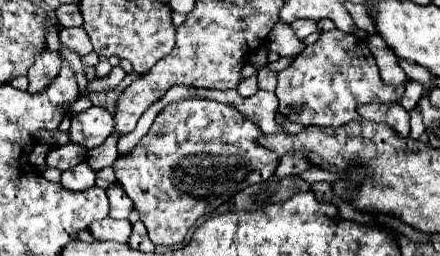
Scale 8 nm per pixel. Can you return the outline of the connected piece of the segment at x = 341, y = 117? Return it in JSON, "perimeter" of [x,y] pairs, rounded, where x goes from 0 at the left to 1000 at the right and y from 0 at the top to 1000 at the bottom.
{"perimeter":[[[770,113],[739,121],[720,168],[698,176],[670,238],[630,285],[634,324],[625,371],[634,387],[634,434],[666,480],[775,496],[802,465],[816,465],[811,418],[825,402],[898,402],[902,371],[916,379],[920,332],[875,332],[861,301],[857,246],[834,184],[834,160],[780,129]]]}

